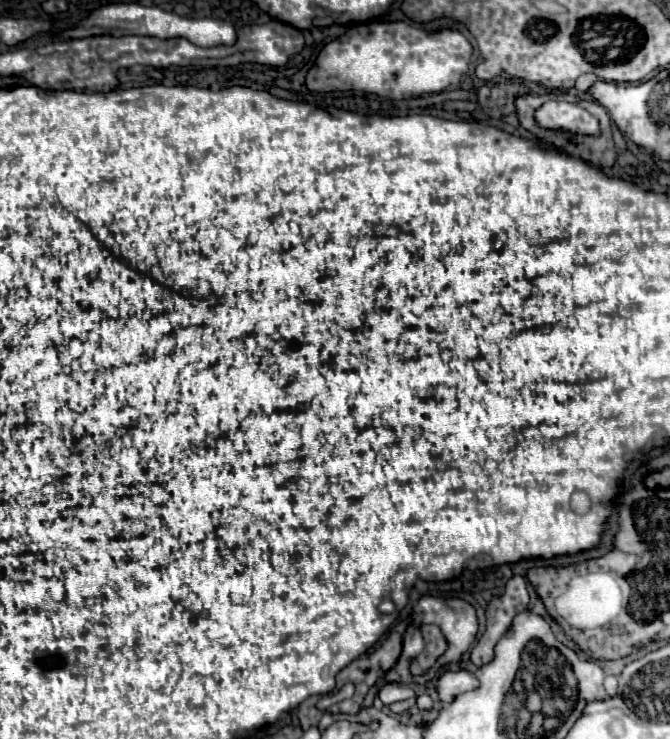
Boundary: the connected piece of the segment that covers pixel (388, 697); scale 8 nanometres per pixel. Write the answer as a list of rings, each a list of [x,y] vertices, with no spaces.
[[[388,682],[380,688],[380,700],[390,706],[392,702],[398,702],[398,700],[406,700],[406,698],[412,698],[416,696],[416,692],[408,686],[408,684],[396,684],[396,682]]]

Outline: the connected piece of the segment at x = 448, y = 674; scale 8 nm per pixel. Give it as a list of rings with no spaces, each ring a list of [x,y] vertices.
[[[446,670],[438,680],[438,694],[444,704],[450,704],[458,694],[474,690],[478,686],[478,680],[468,670]]]

